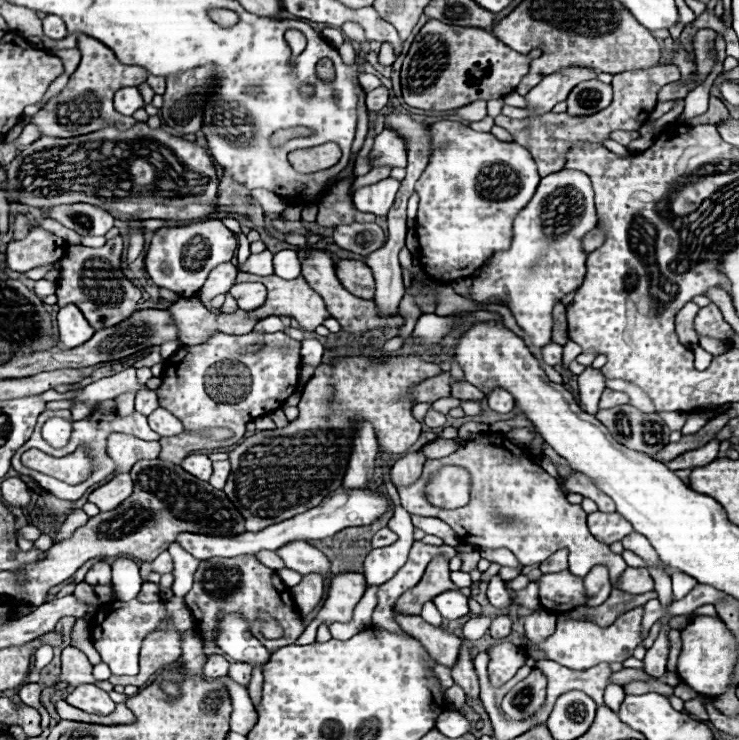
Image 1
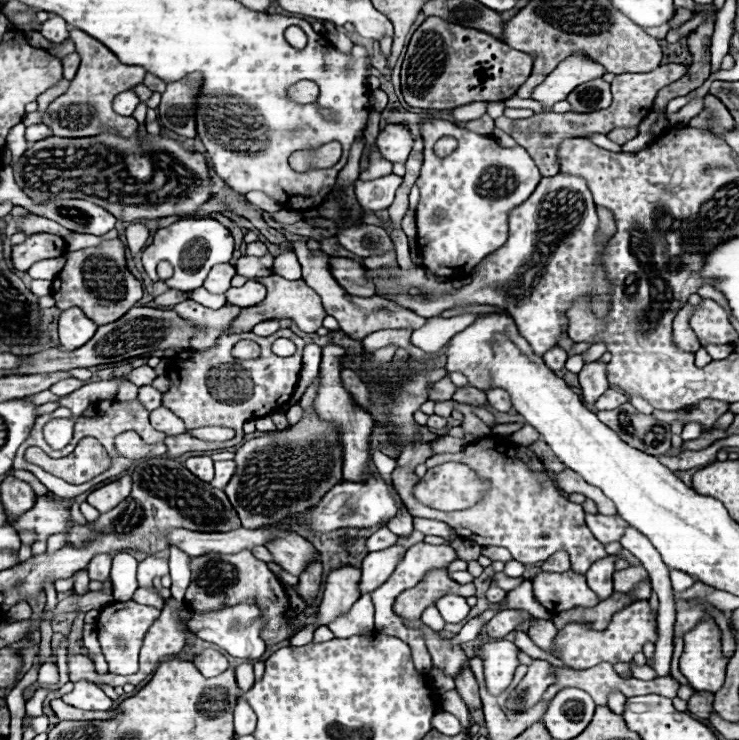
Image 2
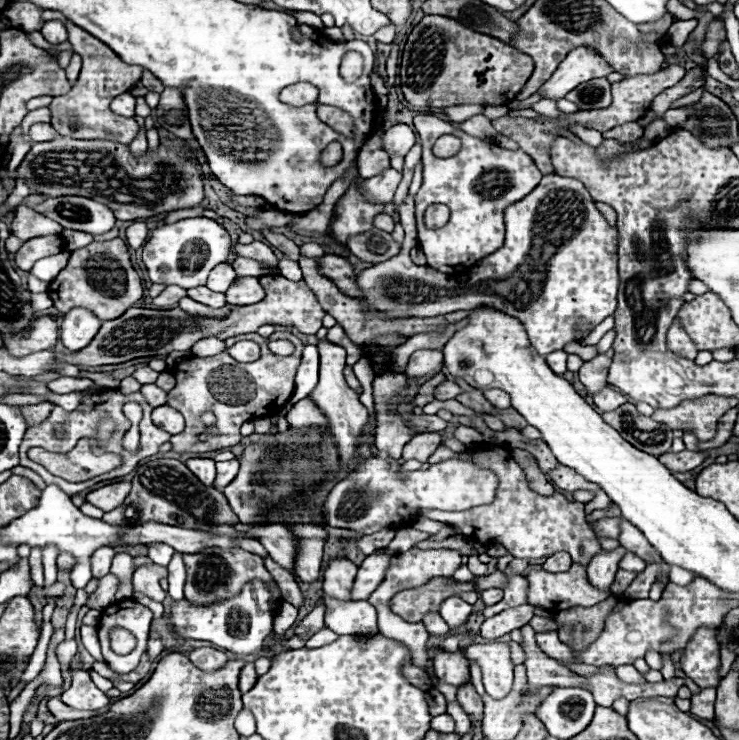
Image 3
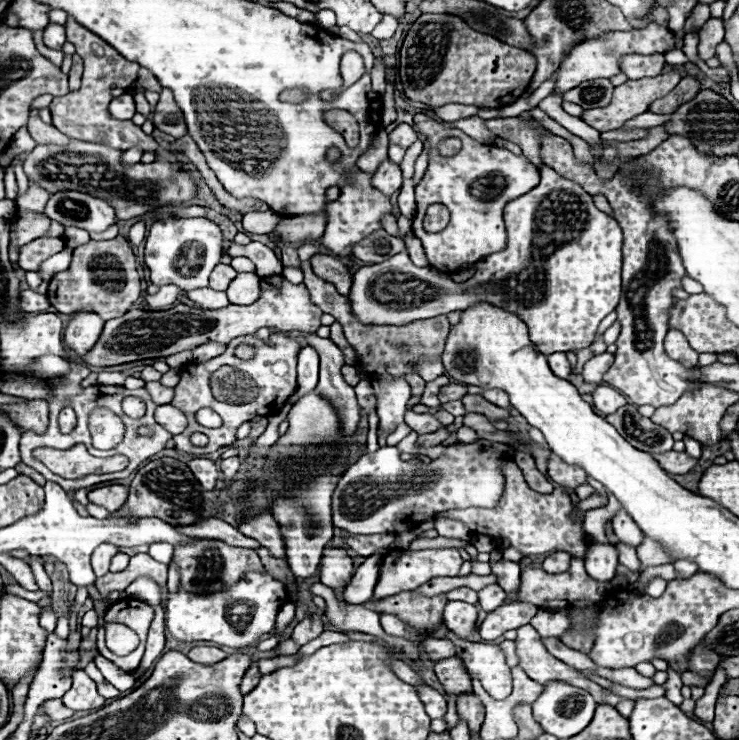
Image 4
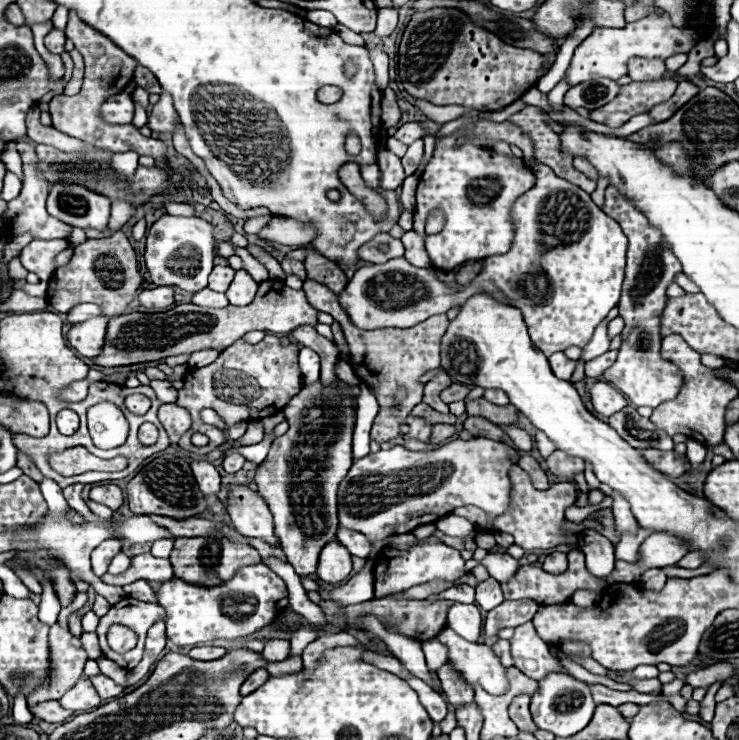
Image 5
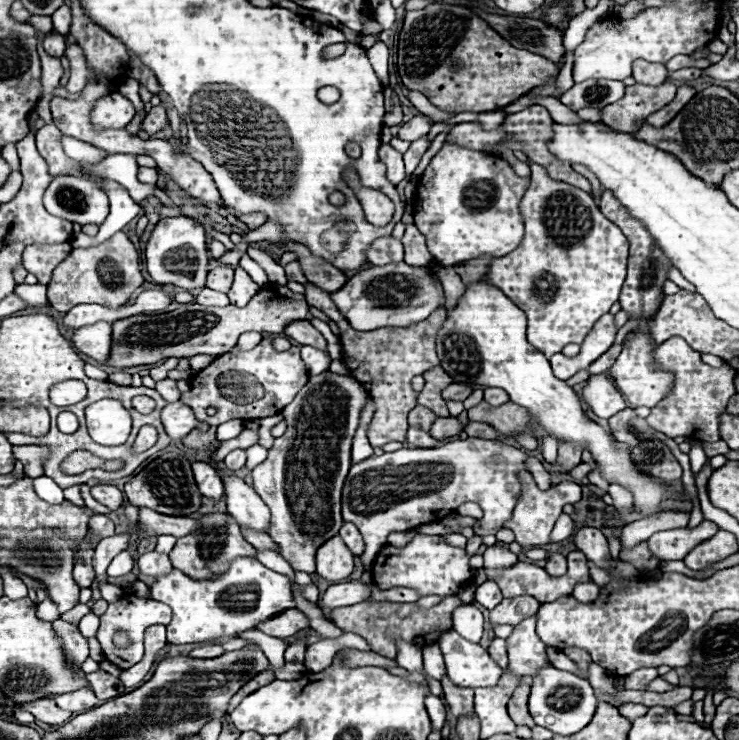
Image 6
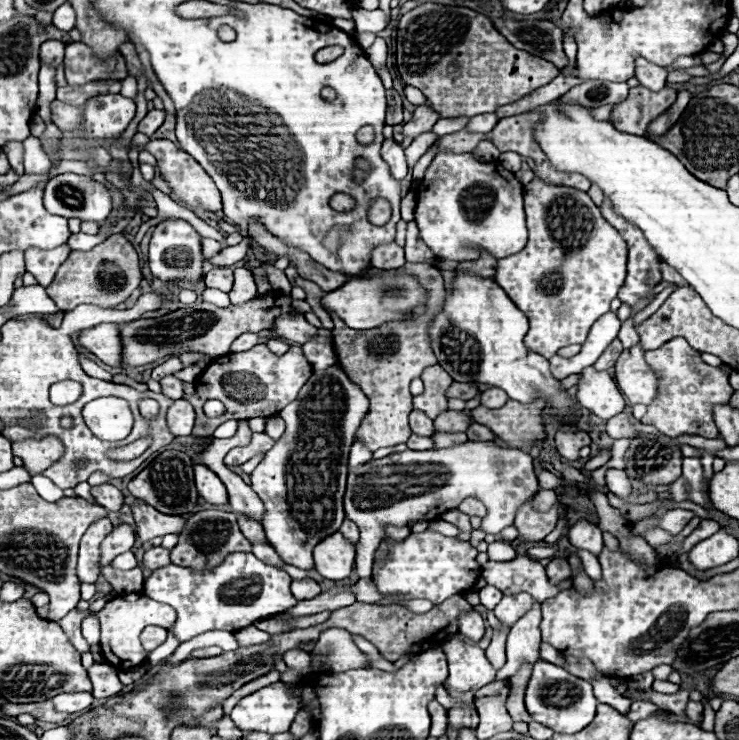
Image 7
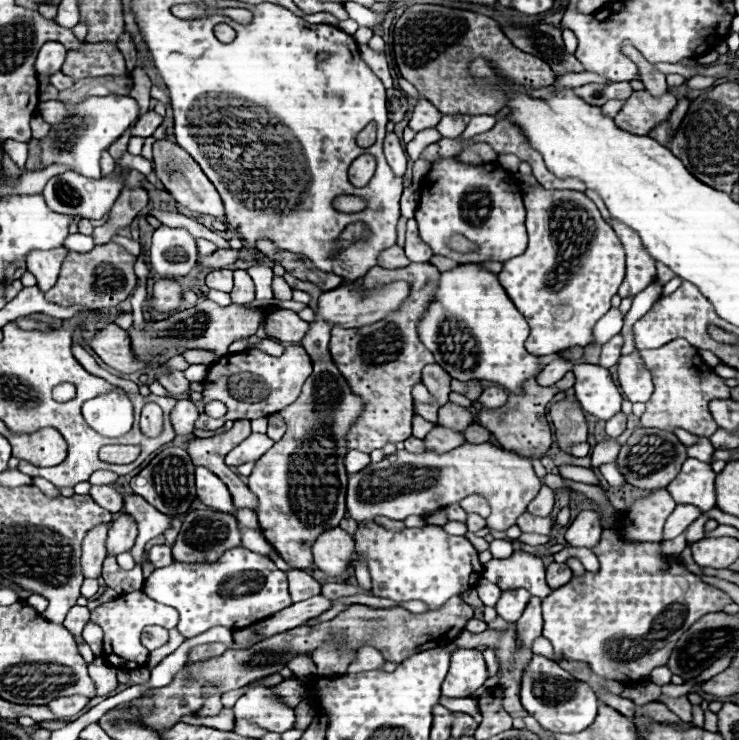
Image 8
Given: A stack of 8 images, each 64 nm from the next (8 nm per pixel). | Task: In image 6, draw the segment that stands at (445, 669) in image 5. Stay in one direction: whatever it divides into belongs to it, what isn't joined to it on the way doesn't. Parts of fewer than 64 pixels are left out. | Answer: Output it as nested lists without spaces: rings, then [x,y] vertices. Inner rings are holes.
[[[442,676],[442,688],[444,688],[444,700],[450,706],[450,712],[454,714],[454,718],[462,716],[462,714],[470,714],[474,712],[474,690],[466,690],[460,686],[454,686],[448,676]]]

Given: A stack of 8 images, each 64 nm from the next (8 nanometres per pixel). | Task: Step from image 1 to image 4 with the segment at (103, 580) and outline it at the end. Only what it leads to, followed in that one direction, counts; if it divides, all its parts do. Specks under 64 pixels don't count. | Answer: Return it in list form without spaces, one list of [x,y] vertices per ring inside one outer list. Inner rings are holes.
[[[102,544],[94,550],[92,554],[92,568],[94,568],[94,574],[96,576],[104,576],[108,572],[108,566],[110,566],[110,560],[112,556],[118,552],[118,546],[114,544]]]

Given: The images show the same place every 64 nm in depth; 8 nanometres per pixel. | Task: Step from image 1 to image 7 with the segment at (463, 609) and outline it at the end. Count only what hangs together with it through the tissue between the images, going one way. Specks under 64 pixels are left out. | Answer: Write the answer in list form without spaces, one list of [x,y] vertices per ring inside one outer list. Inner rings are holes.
[[[476,610],[460,614],[458,618],[460,618],[458,634],[466,636],[466,638],[470,638],[474,642],[480,642],[480,638],[484,636],[484,618]]]

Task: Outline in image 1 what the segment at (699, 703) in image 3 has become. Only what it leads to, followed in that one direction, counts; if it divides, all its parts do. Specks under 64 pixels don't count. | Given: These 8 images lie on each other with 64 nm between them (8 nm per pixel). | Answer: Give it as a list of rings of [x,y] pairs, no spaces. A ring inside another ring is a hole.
[[[700,698],[688,700],[688,702],[684,702],[684,710],[686,710],[688,714],[696,716],[698,720],[704,720],[704,722],[708,722],[708,714],[706,714],[706,708],[704,708],[704,700],[700,700]]]

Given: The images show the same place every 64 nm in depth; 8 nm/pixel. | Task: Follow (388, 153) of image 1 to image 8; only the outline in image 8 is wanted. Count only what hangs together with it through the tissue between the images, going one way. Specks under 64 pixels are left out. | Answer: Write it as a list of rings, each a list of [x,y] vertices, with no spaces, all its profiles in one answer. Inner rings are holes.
[[[420,98],[414,107],[408,124],[410,130],[414,130],[414,132],[422,132],[422,130],[434,128],[442,118],[442,114],[426,98]]]

